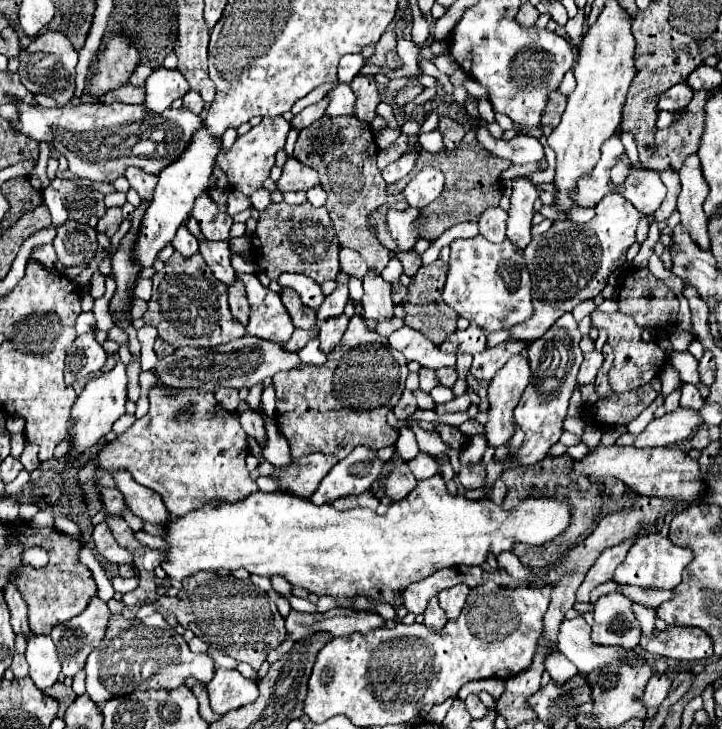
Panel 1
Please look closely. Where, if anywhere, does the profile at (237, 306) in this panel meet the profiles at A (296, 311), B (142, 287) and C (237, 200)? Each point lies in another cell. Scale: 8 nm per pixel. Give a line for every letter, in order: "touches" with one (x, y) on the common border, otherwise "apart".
A: apart
B: apart
C: apart

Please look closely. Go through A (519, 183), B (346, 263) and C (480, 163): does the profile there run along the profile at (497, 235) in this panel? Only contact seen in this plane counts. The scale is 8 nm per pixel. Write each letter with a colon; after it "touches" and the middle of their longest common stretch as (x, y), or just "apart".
A: touches (506, 223)
B: apart
C: touches (485, 210)

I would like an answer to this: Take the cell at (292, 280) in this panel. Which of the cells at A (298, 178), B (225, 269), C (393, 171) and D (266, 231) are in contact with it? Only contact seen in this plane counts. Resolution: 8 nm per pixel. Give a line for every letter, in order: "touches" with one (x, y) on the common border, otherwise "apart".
A: apart
B: apart
C: apart
D: touches (300, 274)

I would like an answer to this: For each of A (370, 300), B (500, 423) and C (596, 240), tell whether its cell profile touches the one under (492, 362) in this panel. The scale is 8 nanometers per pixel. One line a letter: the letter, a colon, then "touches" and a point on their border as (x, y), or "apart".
A: apart
B: touches (503, 365)
C: touches (519, 340)

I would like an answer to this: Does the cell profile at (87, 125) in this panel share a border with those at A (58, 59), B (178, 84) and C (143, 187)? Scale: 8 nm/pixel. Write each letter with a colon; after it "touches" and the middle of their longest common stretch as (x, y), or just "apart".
A: touches (64, 104)
B: touches (153, 112)
C: touches (141, 169)

